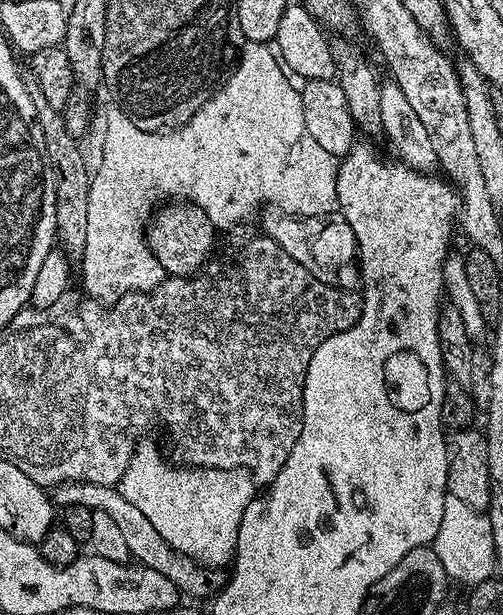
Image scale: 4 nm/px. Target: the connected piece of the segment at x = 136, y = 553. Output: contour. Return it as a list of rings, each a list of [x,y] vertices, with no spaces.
[[[67,481],[64,485],[55,486],[51,490],[50,497],[60,507],[77,505],[91,509],[93,513],[108,515],[114,521],[114,527],[118,527],[122,531],[123,538],[126,539],[128,557],[133,562],[144,565],[147,569],[153,569],[166,575],[166,579],[170,579],[170,583],[174,583],[174,587],[180,590],[185,598],[208,597],[207,599],[212,599],[224,588],[226,577],[225,574],[220,574],[223,572],[219,568],[197,565],[186,555],[182,555],[174,547],[170,547],[170,543],[166,543],[166,539],[162,539],[158,535],[158,531],[154,531],[150,519],[146,519],[146,515],[142,515],[142,511],[138,511],[138,507],[134,507],[134,503],[127,501],[120,494],[119,488],[98,483],[86,483],[85,481]]]

